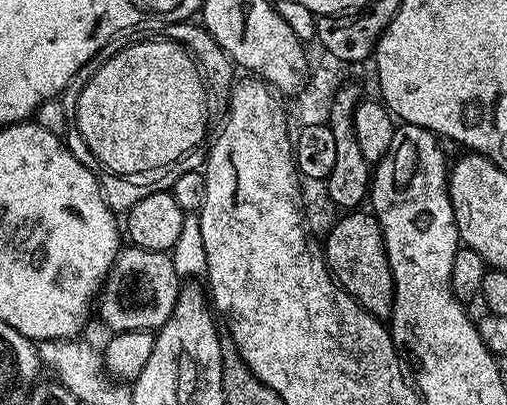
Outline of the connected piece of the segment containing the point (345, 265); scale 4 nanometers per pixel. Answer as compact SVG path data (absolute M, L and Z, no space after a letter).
M350 209L343 215L335 218L330 232L324 236L326 265L334 276L334 282L367 313L376 319L389 320L394 308L394 278L378 219L366 209Z

